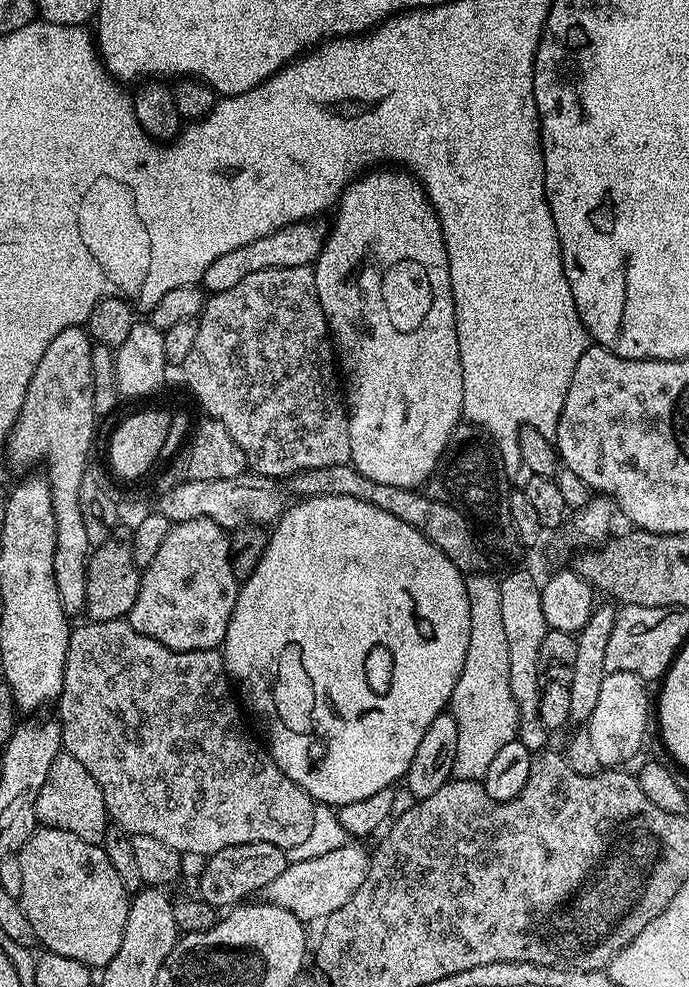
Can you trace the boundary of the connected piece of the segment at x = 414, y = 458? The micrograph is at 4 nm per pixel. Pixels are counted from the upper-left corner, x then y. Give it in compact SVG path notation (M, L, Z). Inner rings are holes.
M404 170L365 171L344 189L335 205L335 212L336 217L332 220L332 228L330 224L324 237L324 245L314 265L314 286L318 290L318 302L322 306L324 317L328 319L330 339L334 345L335 355L338 357L339 367L342 369L343 383L344 380L348 383L346 411L352 451L350 463L374 482L383 482L386 486L419 489L427 485L428 476L436 468L440 455L446 450L450 434L462 420L462 362L458 354L456 311L450 286L448 255L444 245L442 226L419 180Z

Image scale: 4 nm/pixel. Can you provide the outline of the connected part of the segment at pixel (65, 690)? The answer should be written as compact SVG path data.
M127 619L107 620L106 622L84 622L81 628L73 627L68 633L68 649L66 650L66 666L64 667L64 681L58 707L60 721L60 738L63 751L70 753L90 774L94 774L94 782L102 790L104 805L108 807L108 815L119 827L132 836L146 834L149 838L158 838L175 852L199 858L207 858L222 850L226 846L238 846L246 842L270 842L282 849L298 846L310 835L310 826L314 826L314 810L317 805L312 797L302 790L286 774L282 774L280 767L272 760L265 745L260 744L244 729L240 721L240 712L232 701L233 689L230 687L230 677L224 671L224 657L219 651L190 650L189 652L171 652L162 642L154 642L154 638L146 638L146 634L138 634L134 626L130 626Z

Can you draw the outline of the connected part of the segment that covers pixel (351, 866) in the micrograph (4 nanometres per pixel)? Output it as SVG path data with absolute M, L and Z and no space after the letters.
M349 842L338 850L330 850L330 854L318 854L318 858L306 858L306 862L289 863L288 868L282 870L282 874L278 874L278 878L274 878L274 882L270 882L262 890L263 899L274 906L282 906L282 910L290 910L305 922L327 920L330 914L334 914L334 910L346 906L346 902L354 894L354 890L358 890L358 886L366 878L370 863L370 852L369 849L364 849L360 844L363 843Z

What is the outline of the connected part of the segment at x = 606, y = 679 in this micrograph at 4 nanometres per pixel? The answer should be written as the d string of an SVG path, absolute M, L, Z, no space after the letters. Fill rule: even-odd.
M610 672L602 678L602 690L594 714L588 717L586 727L602 766L624 766L640 752L644 735L648 732L649 685L638 674Z

